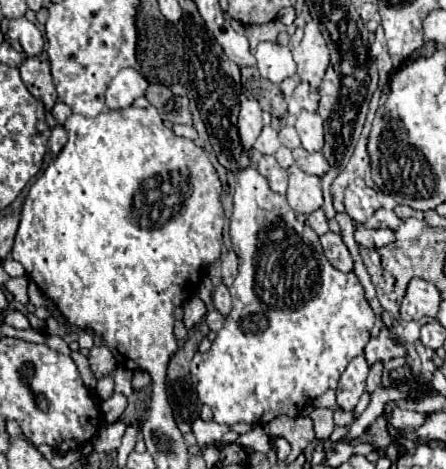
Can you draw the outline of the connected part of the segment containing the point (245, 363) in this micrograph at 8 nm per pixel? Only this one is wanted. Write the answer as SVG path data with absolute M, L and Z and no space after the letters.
M251 166L237 172L237 188L233 196L231 242L239 256L239 274L233 282L233 310L217 332L213 346L205 354L195 354L191 362L193 386L199 400L213 410L217 424L233 426L245 422L265 426L277 416L297 416L309 402L327 390L335 390L339 376L347 364L363 354L375 324L363 286L353 272L339 272L329 264L317 234L299 224L287 200L271 192L267 180Z

